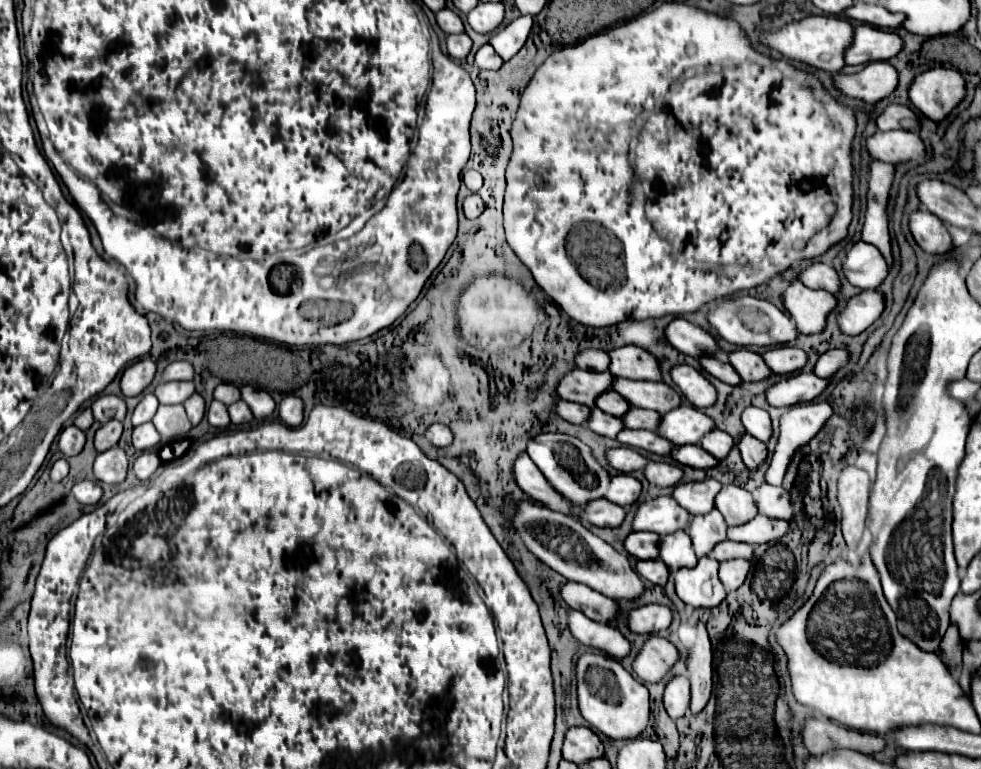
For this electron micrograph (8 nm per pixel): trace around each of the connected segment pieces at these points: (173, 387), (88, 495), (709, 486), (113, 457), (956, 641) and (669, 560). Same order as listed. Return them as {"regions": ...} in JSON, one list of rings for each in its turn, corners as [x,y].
{"regions":[[[[164,382],[156,386],[154,396],[160,404],[182,404],[194,394],[194,382]]],[[[84,480],[72,488],[72,494],[80,504],[98,504],[98,500],[102,498],[102,488],[96,482]]],[[[702,480],[702,482],[688,482],[688,484],[678,484],[672,492],[676,502],[684,506],[690,514],[706,514],[712,512],[714,506],[714,496],[722,490],[722,484],[716,480]]],[[[114,446],[108,452],[98,454],[98,458],[94,462],[96,480],[106,482],[106,484],[124,482],[126,470],[128,470],[128,456],[126,456],[124,448],[120,448],[120,446]]],[[[950,624],[948,632],[944,634],[944,640],[942,640],[942,648],[944,654],[942,658],[948,658],[950,666],[958,666],[962,662],[962,636],[958,632],[958,626],[956,624]]],[[[674,532],[670,536],[662,536],[660,560],[664,560],[672,570],[694,566],[698,558],[690,544],[690,536],[686,532]]]]}

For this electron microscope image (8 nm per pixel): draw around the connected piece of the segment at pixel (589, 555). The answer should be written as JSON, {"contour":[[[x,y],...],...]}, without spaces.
{"contour":[[[518,502],[514,528],[530,552],[534,552],[544,564],[562,574],[566,580],[586,584],[588,588],[594,588],[596,592],[602,592],[614,600],[636,600],[644,594],[644,580],[638,576],[628,554],[614,550],[608,542],[584,528],[582,522],[560,512],[552,512],[542,504]]]}

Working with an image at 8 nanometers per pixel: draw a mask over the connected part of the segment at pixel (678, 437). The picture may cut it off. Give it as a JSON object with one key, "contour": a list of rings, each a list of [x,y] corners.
{"contour":[[[682,404],[680,408],[662,416],[658,434],[678,446],[684,446],[684,444],[700,444],[700,438],[714,428],[716,428],[714,420],[706,416],[702,410]]]}

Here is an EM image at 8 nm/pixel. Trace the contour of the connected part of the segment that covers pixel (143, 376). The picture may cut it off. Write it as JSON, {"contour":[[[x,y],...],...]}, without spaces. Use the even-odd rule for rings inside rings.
{"contour":[[[146,358],[146,360],[138,360],[132,366],[128,366],[122,374],[120,380],[120,388],[124,396],[138,396],[152,380],[156,374],[156,362]]]}

